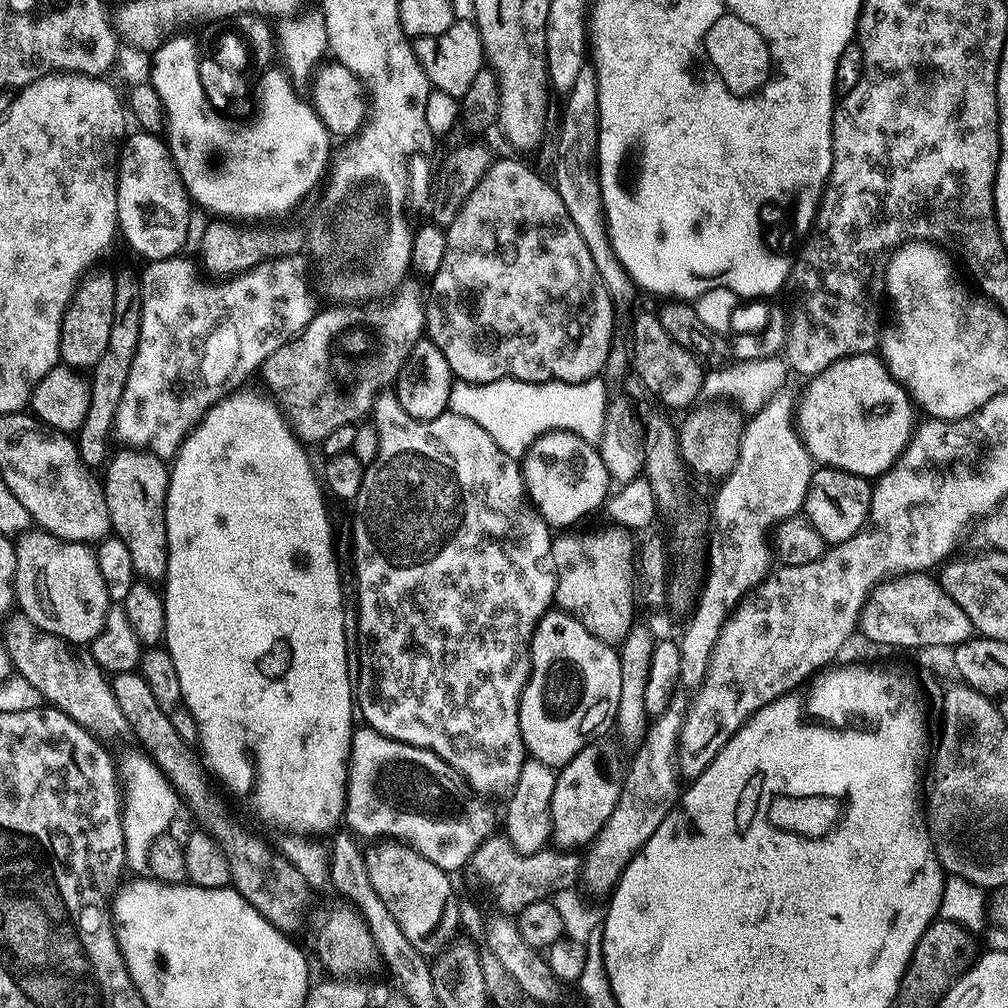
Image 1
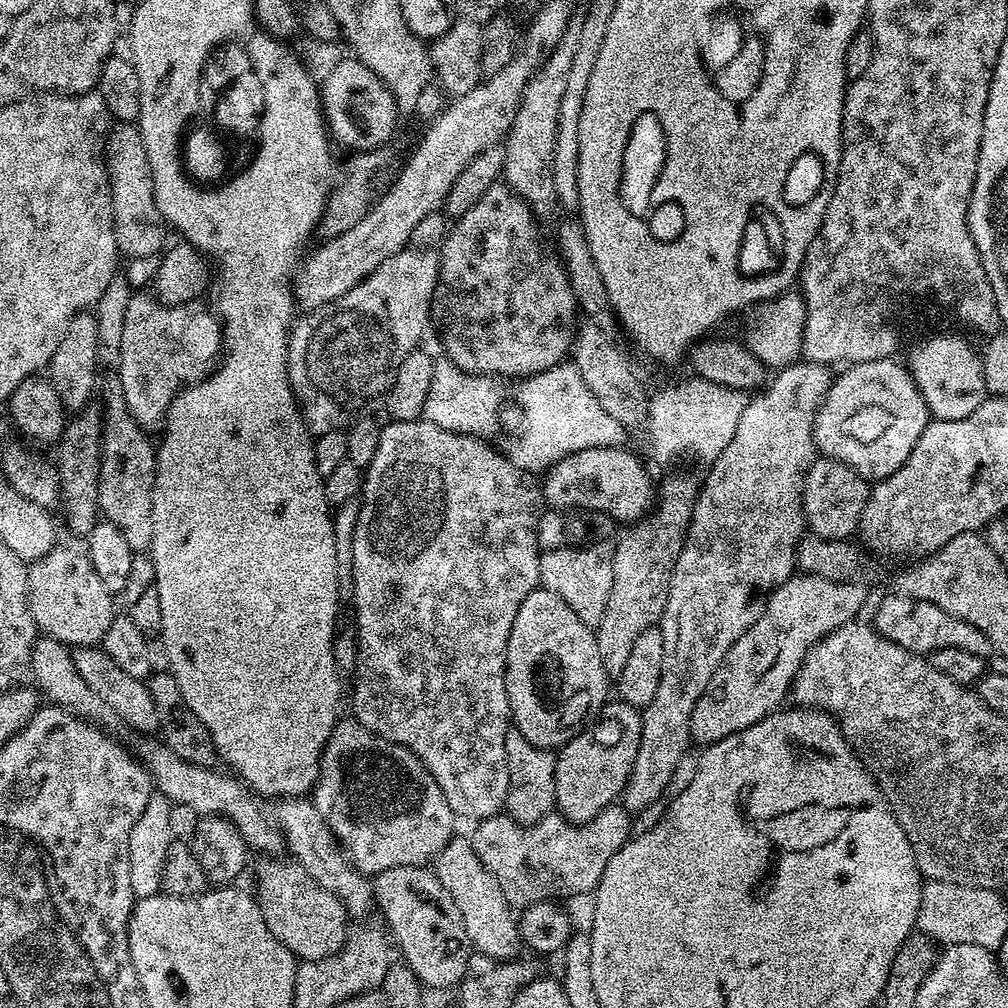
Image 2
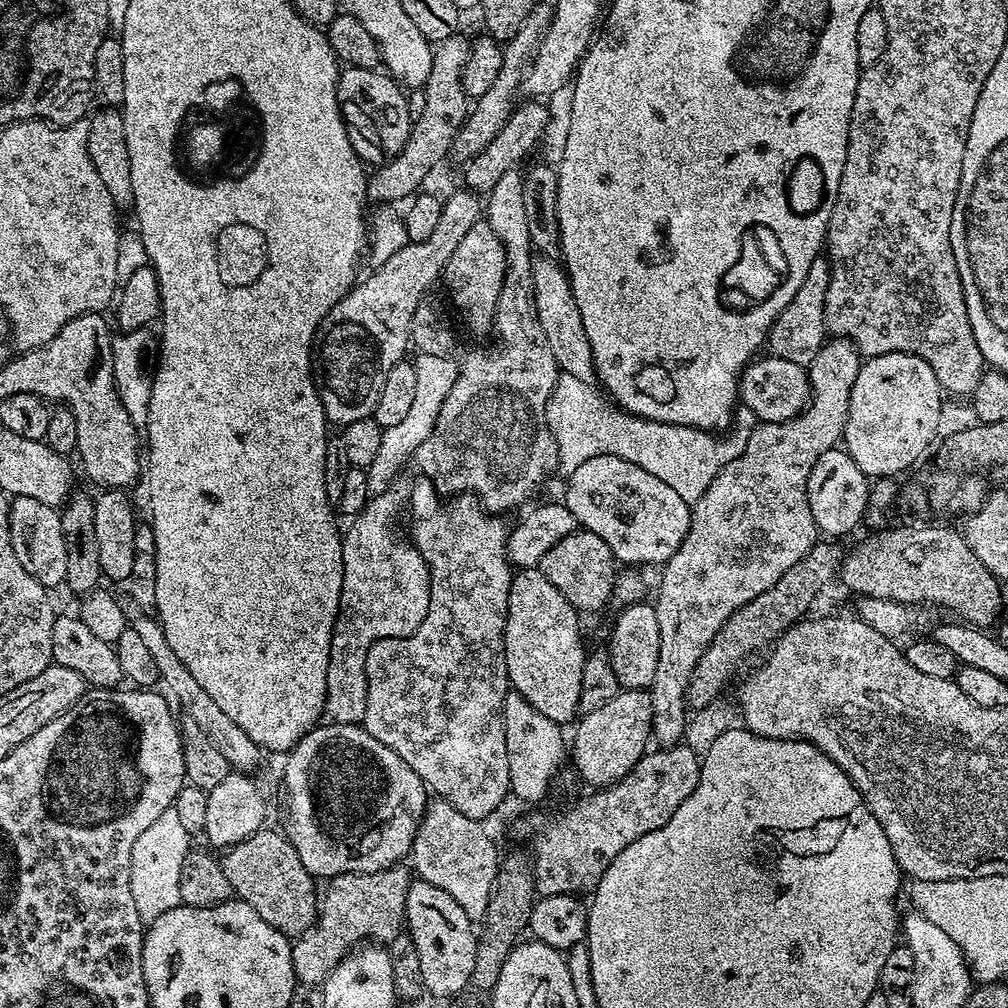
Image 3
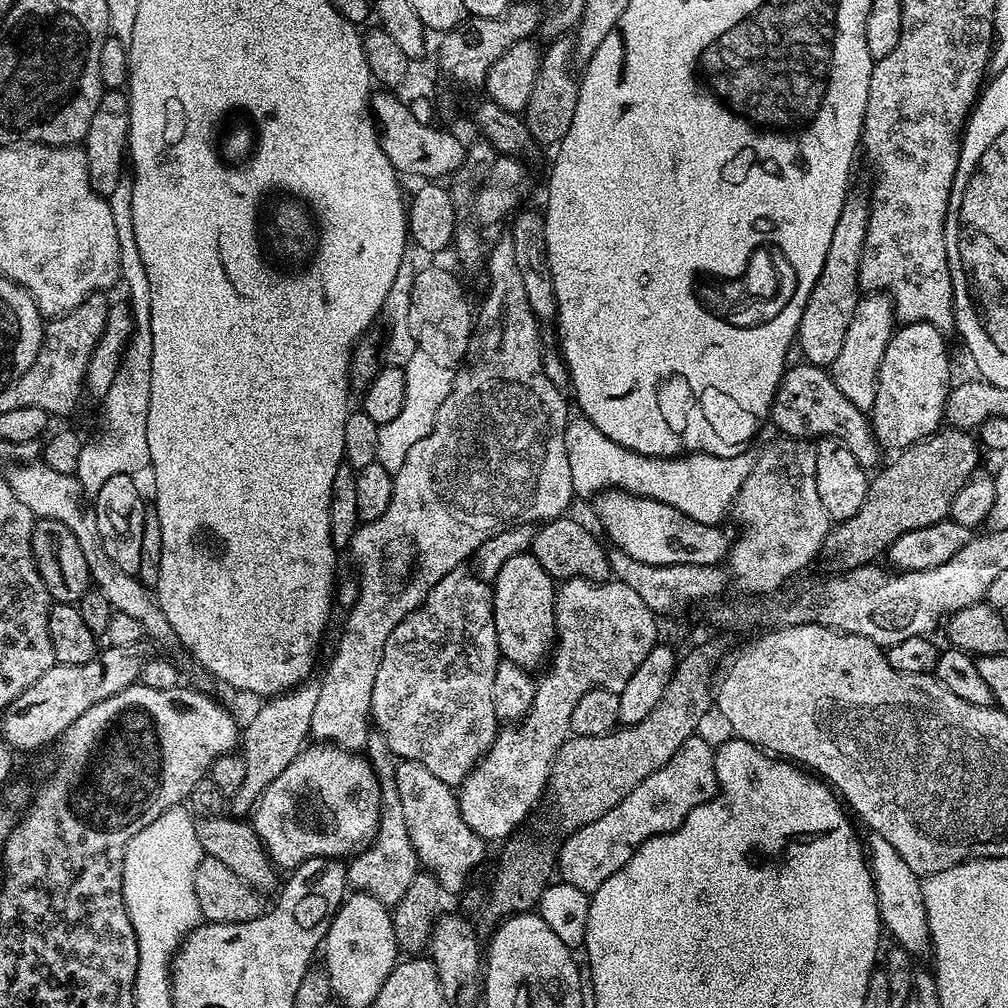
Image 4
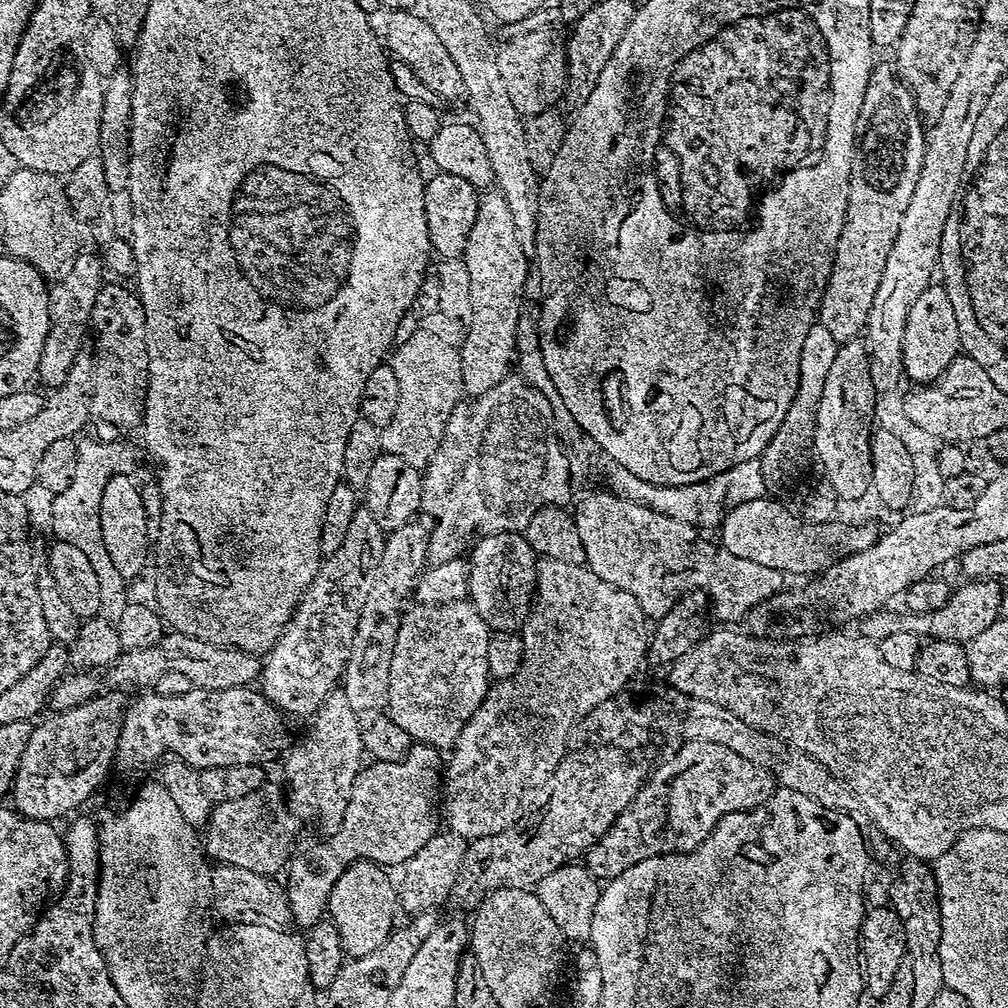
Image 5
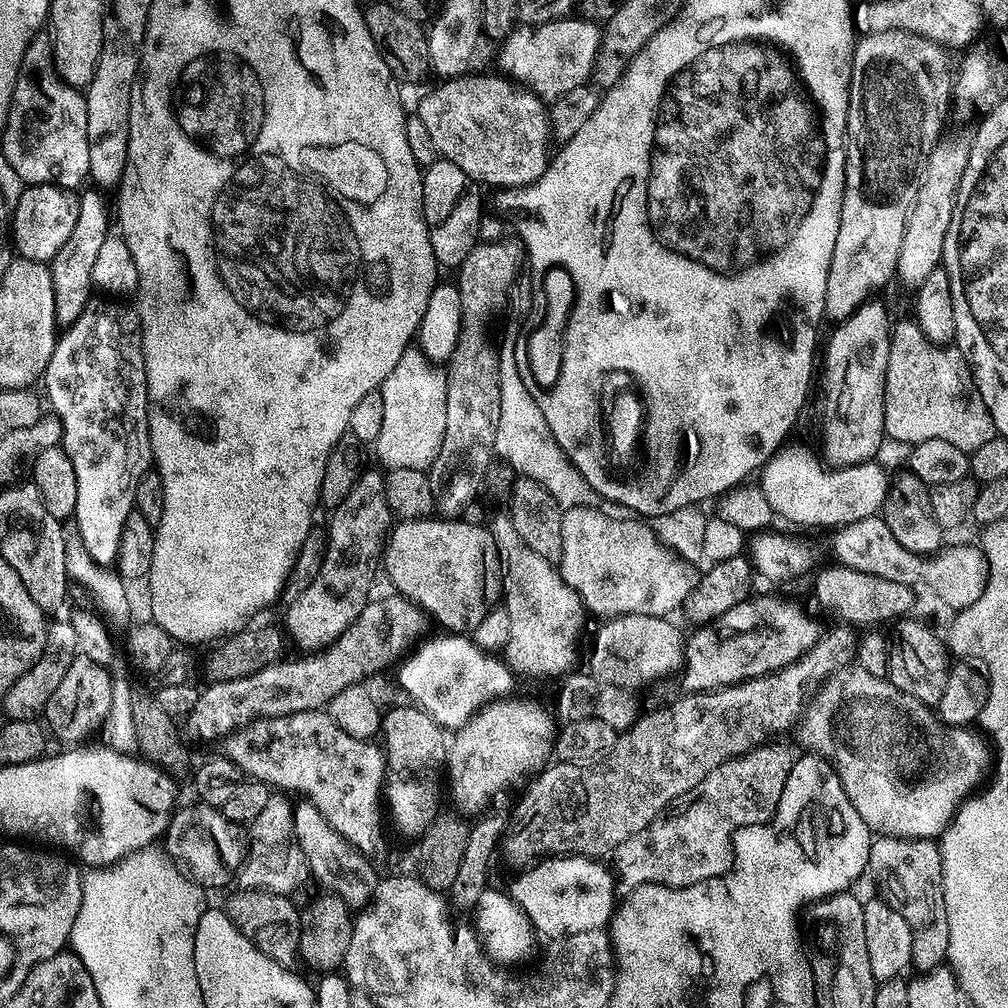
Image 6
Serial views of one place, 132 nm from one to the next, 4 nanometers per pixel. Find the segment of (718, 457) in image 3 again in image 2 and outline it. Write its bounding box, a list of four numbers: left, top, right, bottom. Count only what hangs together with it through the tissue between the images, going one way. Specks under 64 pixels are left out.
[506,363,749,473]

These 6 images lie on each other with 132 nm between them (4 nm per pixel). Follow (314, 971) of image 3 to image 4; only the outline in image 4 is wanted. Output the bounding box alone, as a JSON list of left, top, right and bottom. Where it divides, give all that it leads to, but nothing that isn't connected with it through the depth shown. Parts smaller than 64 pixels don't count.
[347,804,418,906]

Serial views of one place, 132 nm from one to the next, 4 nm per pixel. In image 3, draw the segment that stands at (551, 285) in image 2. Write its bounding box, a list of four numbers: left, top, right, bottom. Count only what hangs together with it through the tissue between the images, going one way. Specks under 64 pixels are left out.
[442,222,508,336]

